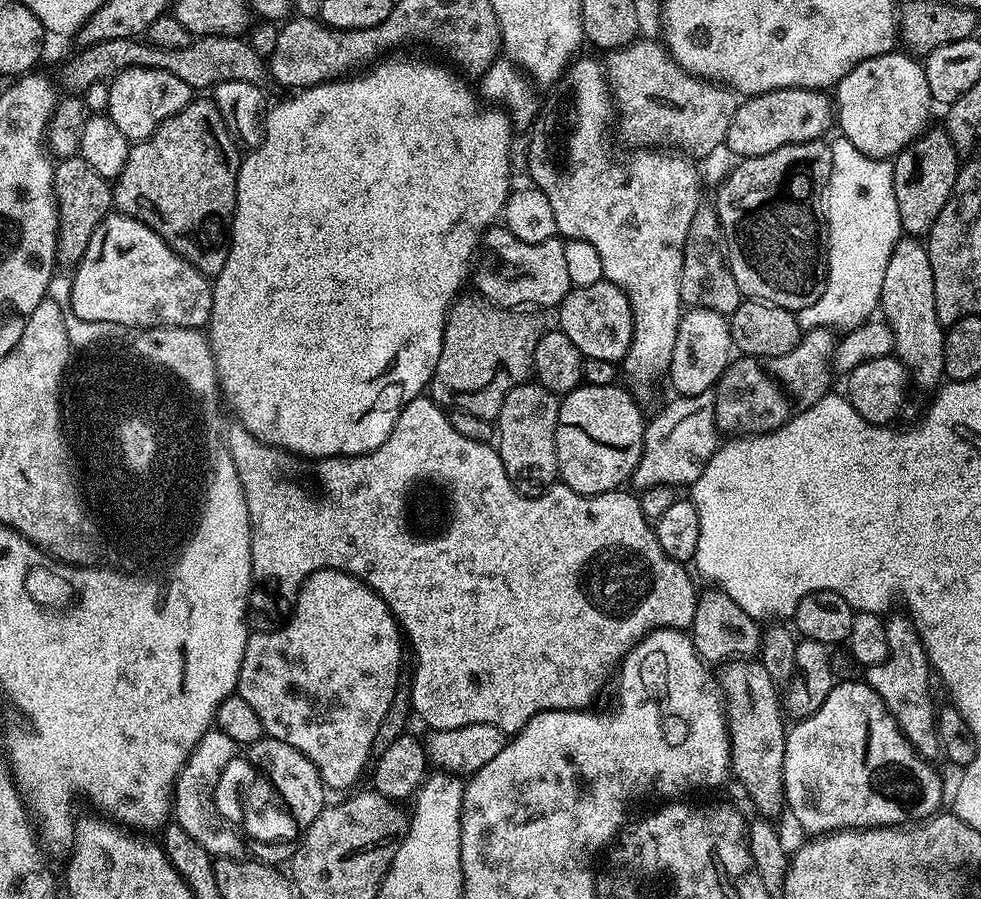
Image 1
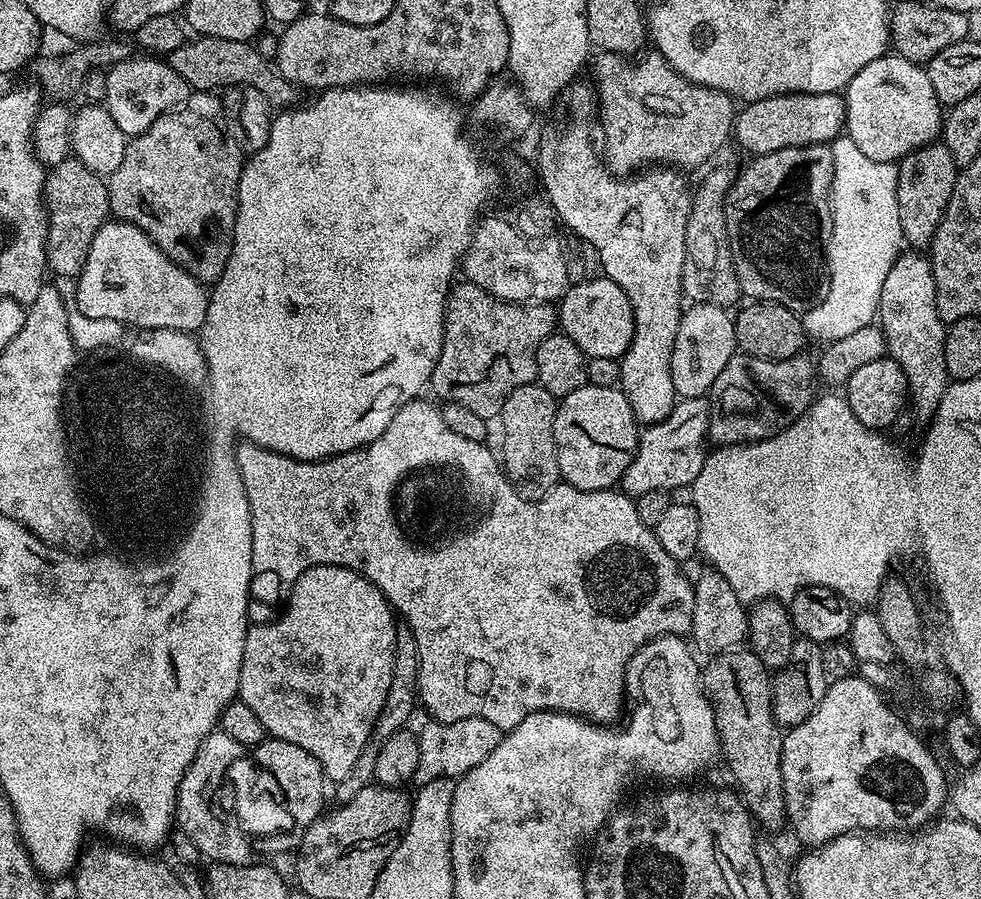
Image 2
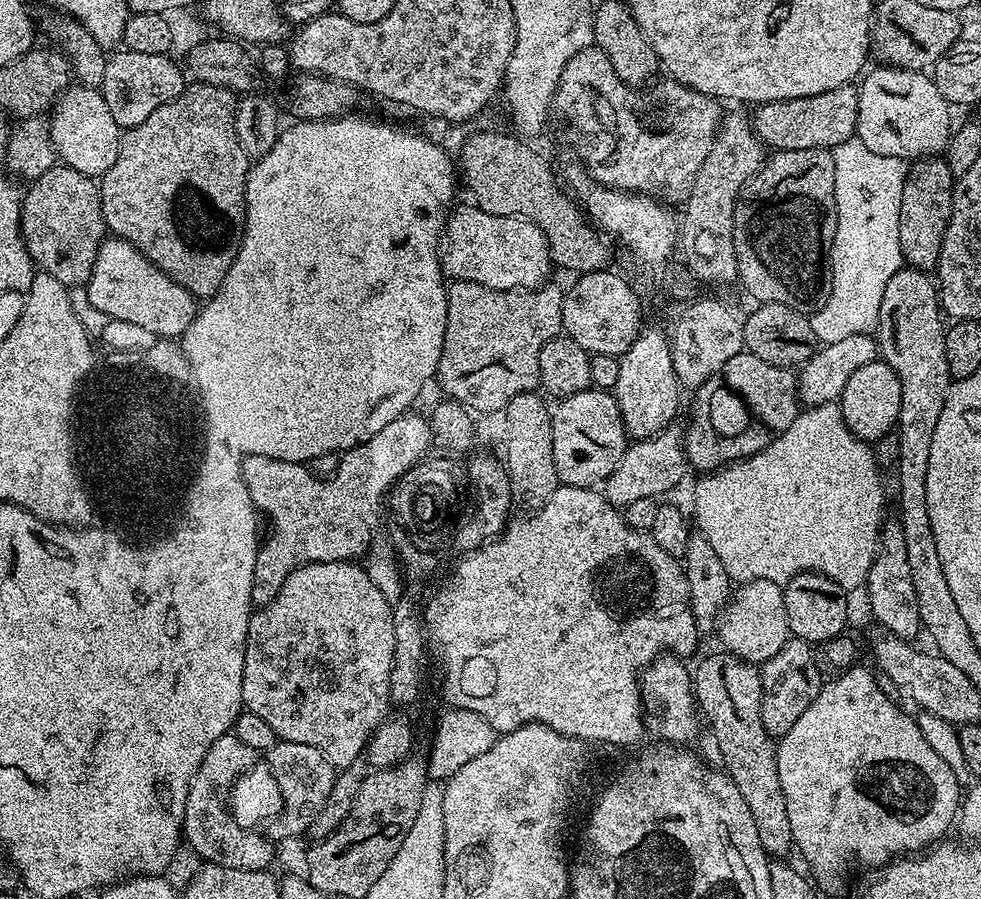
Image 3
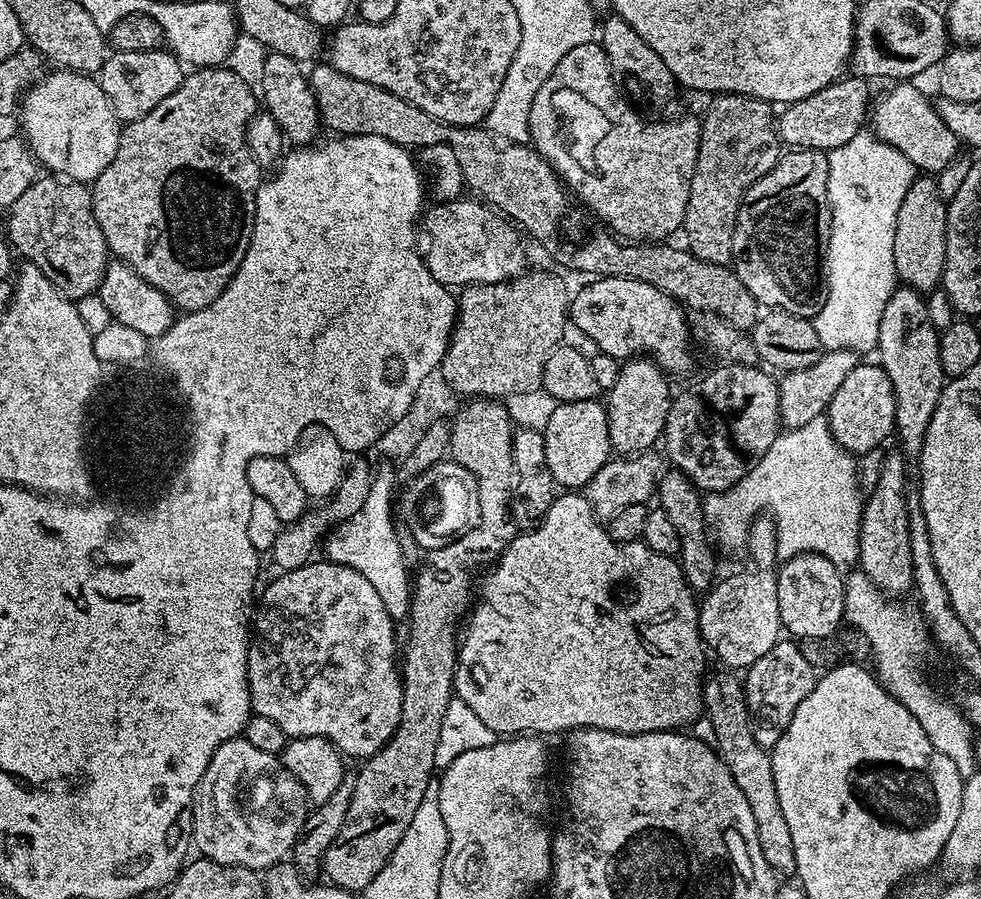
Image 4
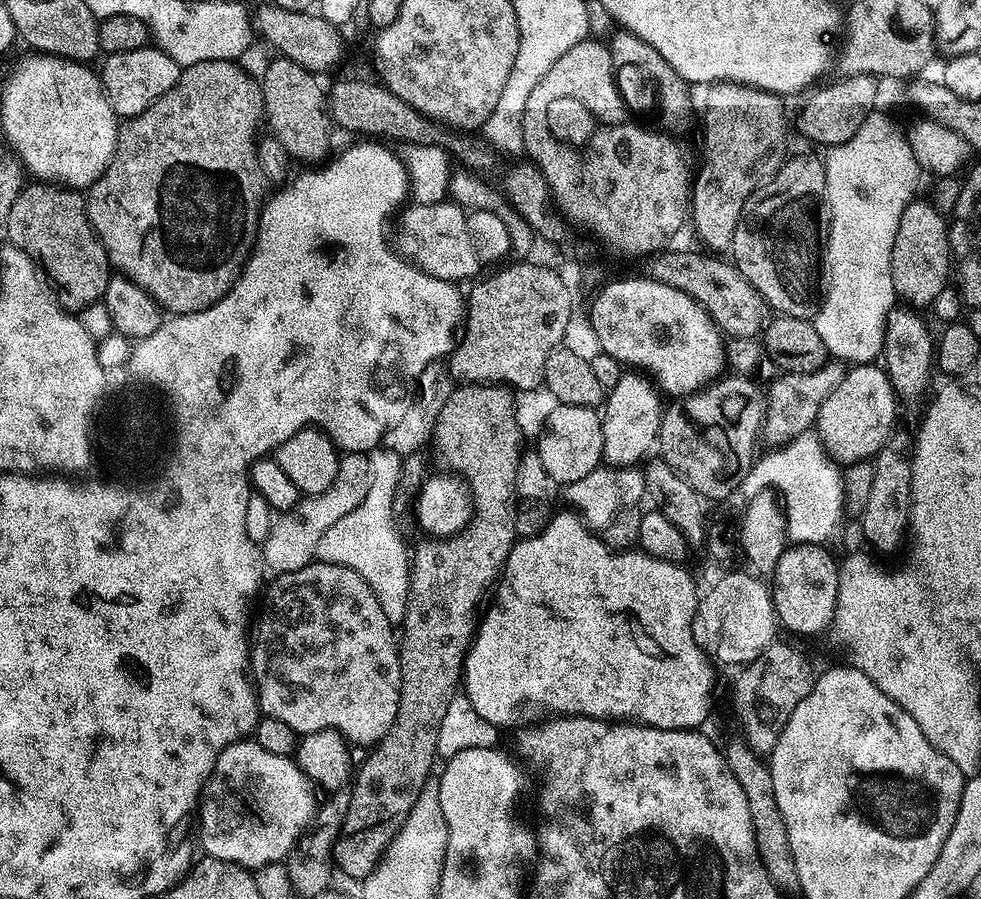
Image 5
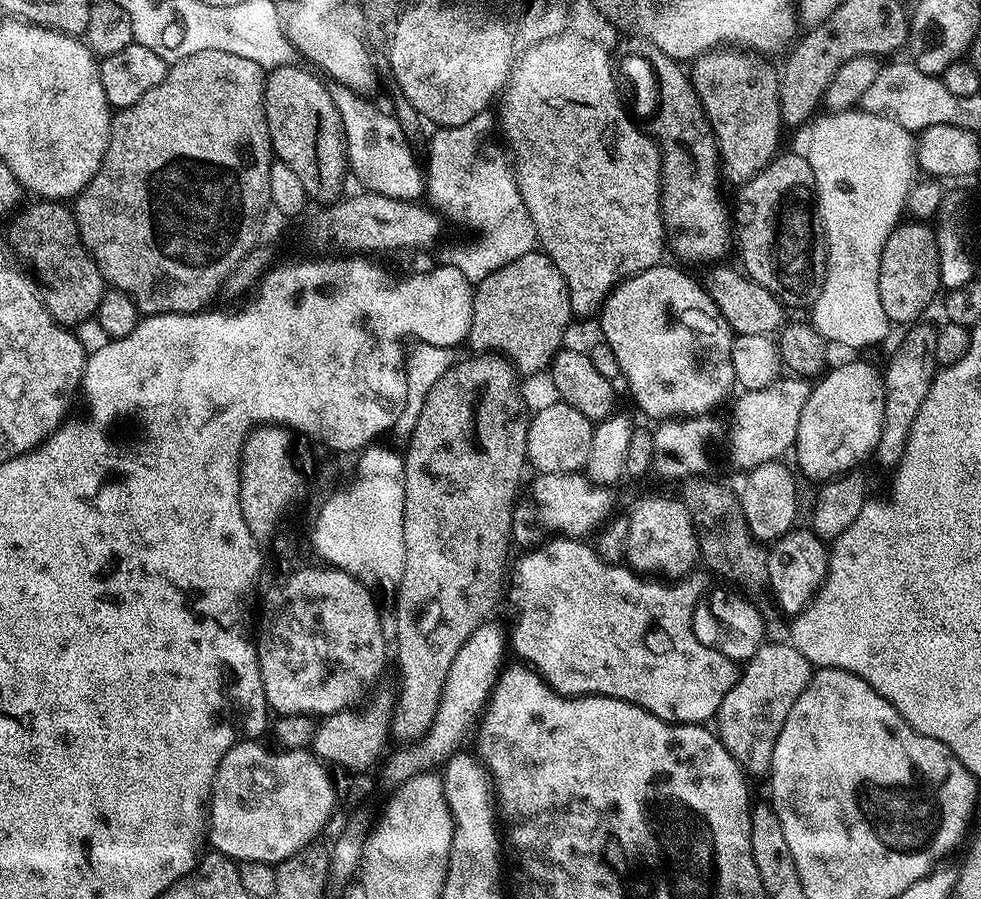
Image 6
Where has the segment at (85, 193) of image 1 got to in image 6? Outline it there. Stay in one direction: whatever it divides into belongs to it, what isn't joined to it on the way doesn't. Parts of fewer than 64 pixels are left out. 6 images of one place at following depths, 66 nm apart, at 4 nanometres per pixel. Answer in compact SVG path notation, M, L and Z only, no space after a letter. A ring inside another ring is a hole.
M36 198L31 202L33 204L25 203L19 209L21 212L13 218L6 239L17 257L32 263L31 271L42 289L48 313L56 319L56 323L72 330L95 317L106 291L106 281L80 237L75 211L58 200Z

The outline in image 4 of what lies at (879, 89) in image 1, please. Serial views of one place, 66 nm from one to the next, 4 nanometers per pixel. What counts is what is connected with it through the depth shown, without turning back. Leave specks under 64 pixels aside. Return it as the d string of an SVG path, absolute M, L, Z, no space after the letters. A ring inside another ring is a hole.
M897 83L877 104L875 101L870 112L870 124L873 124L871 127L881 140L906 154L906 158L910 158L912 165L921 173L939 174L955 161L961 151L962 142L956 137L954 130L950 130L950 126L942 122L930 100L928 104L927 98L918 89L912 88L908 92L908 87L907 83Z

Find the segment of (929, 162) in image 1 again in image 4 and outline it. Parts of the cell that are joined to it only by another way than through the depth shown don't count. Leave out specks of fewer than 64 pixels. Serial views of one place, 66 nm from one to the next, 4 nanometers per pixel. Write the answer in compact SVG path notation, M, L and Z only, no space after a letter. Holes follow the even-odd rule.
M928 174L917 175L910 190L906 190L906 198L902 198L902 206L898 206L898 218L894 226L894 270L897 281L901 285L912 288L918 294L928 294L931 288L939 289L944 279L944 263L946 262L946 222L948 206L936 189L935 179Z

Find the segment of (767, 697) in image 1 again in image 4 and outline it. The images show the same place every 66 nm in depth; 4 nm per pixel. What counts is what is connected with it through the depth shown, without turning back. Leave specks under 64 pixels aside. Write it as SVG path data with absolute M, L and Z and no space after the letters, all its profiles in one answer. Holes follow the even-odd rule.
M720 670L707 677L702 693L702 708L708 712L712 723L712 732L716 735L714 747L720 753L720 760L730 770L738 790L746 798L750 811L754 813L754 826L758 826L758 846L762 846L762 858L772 867L780 878L796 876L796 859L794 858L794 838L790 838L790 826L782 815L782 806L778 802L778 789L774 786L774 770L769 749L758 746L752 733L752 719L746 706L744 685L739 675L728 670Z

